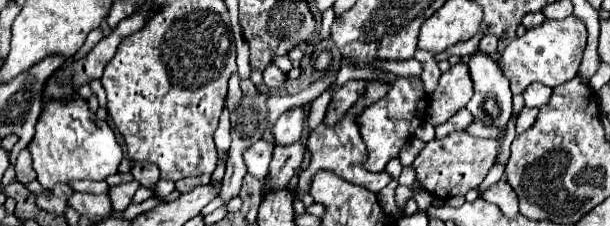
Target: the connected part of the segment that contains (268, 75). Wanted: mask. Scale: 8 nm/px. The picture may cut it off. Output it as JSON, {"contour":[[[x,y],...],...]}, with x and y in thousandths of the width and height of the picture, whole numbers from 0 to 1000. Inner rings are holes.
{"contour":[[[443,288],[436,314],[433,314],[433,376],[443,385],[443,394],[462,394],[469,376],[472,341],[466,341],[466,323],[452,296],[452,288]]]}

